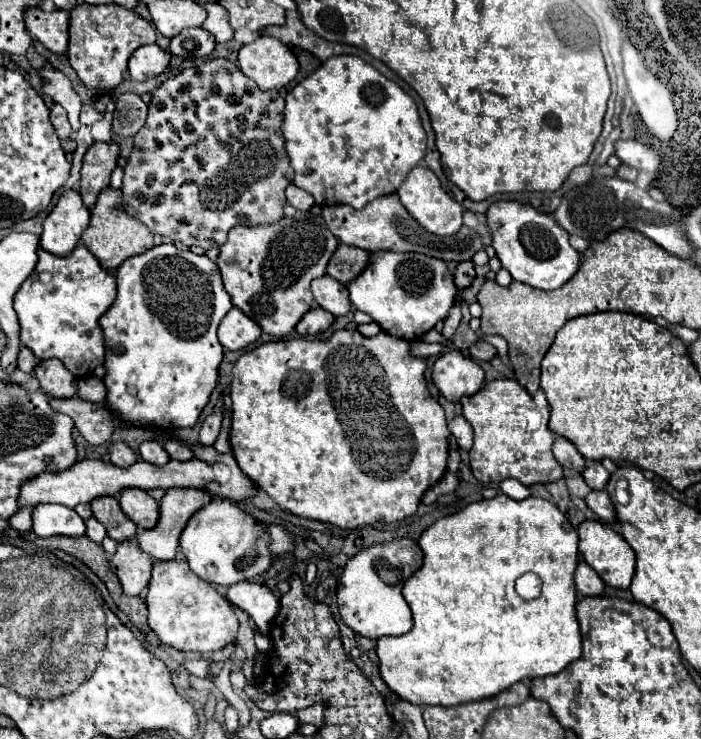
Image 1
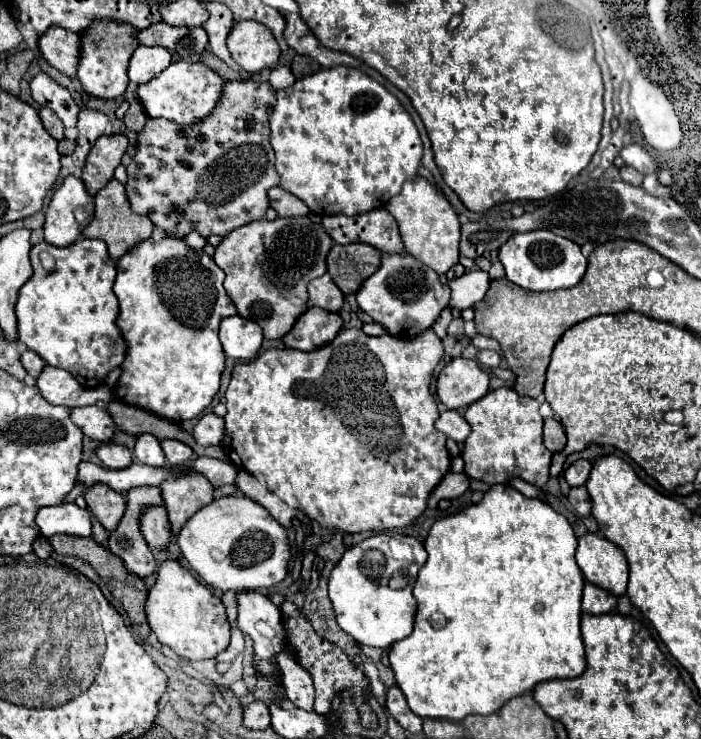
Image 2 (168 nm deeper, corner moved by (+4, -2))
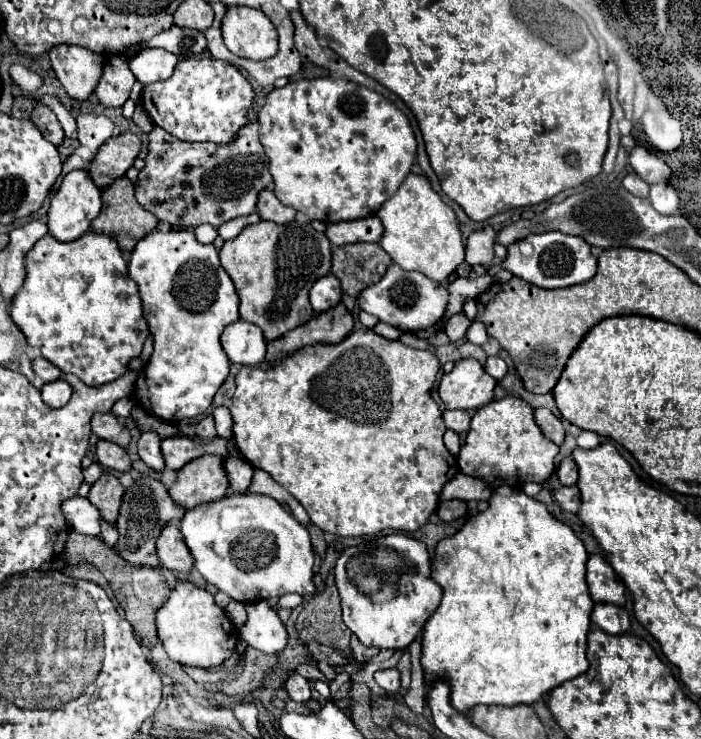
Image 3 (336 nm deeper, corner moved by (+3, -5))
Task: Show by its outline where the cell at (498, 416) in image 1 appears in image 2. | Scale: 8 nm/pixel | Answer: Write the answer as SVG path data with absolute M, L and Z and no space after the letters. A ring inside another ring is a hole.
M512 388L490 390L476 404L468 406L464 418L472 426L472 432L466 438L462 452L466 462L464 472L486 484L508 484L512 478L520 478L536 488L542 488L550 478L552 452L548 452L542 444L544 418L538 408L538 400L520 396Z

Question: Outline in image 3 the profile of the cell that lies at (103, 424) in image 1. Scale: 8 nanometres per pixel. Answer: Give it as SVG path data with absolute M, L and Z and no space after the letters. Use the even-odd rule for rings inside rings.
M95 413L91 419L91 429L97 437L113 441L121 447L127 447L131 441L129 429L119 421L119 417L115 417L111 413Z

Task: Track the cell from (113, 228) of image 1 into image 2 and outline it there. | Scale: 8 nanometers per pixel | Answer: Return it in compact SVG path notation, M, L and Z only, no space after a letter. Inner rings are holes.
M112 178L112 180L94 196L94 218L92 218L92 222L84 228L84 236L86 236L86 238L104 240L106 246L108 246L110 258L112 258L112 260L118 260L118 258L120 258L124 252L128 252L134 244L148 240L150 234L152 234L152 230L154 230L154 224L152 224L146 216L134 214L134 212L130 210L124 184L120 184L118 180Z

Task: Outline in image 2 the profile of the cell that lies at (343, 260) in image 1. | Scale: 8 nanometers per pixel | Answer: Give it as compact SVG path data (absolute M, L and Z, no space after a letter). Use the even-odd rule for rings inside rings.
M334 244L328 254L328 274L344 294L354 294L380 266L382 252L368 244Z

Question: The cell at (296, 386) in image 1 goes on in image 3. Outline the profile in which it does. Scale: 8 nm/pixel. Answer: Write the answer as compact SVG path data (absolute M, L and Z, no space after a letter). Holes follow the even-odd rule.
M355 331L349 333L341 343L317 343L313 347L299 349L295 355L283 359L279 365L271 369L261 367L243 367L237 375L237 389L233 395L231 415L233 415L233 439L245 459L263 471L267 471L281 487L285 487L309 513L311 523L315 523L321 531L341 535L341 537L363 537L375 535L383 529L395 531L417 531L429 519L429 515L439 505L439 495L445 483L449 483L457 473L457 459L447 451L443 443L445 423L441 421L443 413L439 405L431 397L431 387L435 383L435 375L439 371L439 359L431 351L405 347L401 341L385 339L373 331Z

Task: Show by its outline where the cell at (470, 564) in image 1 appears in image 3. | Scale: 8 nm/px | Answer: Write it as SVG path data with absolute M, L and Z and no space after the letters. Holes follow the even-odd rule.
M497 487L491 495L489 501L489 509L483 513L477 513L475 517L471 517L461 531L457 531L453 537L443 539L437 545L437 555L433 561L433 573L431 577L443 587L443 599L441 605L437 607L437 611L431 615L431 619L425 623L425 633L423 633L423 655L421 655L421 665L425 669L425 683L433 683L437 677L445 677L451 683L451 701L453 707L461 713L469 713L469 709L473 709L475 705L483 703L483 705L531 705L535 701L539 701L545 693L549 693L551 689L555 689L557 685L561 685L567 679L575 679L577 675L585 673L589 663L585 657L587 651L587 633L591 627L591 611L593 611L593 599L589 597L589 589L585 583L585 563L587 563L589 555L585 551L585 545L581 543L581 539L561 521L557 521L547 507L525 495L521 489L515 487Z

